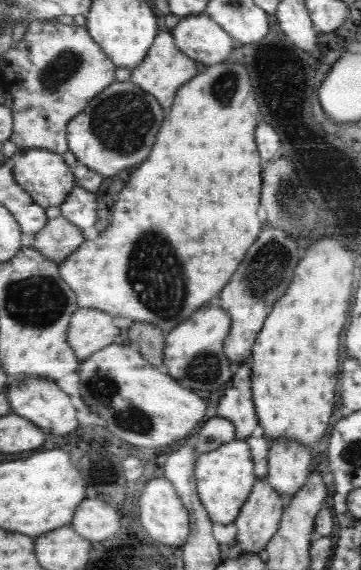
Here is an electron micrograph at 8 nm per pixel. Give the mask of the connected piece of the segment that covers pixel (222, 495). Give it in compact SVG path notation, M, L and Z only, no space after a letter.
M233 440L217 447L215 451L201 453L195 462L194 476L198 496L212 523L230 525L237 519L237 514L253 485L257 482L252 460L251 448L245 440Z

